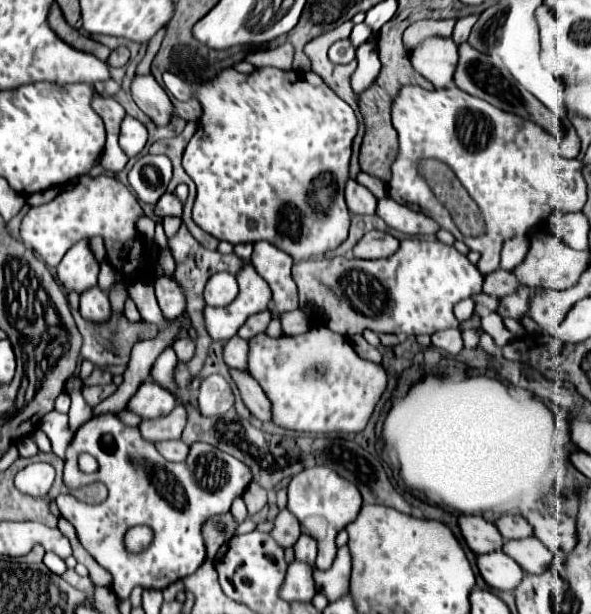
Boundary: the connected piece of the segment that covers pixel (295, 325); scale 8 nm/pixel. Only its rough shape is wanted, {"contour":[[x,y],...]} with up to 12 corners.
{"contour":[[301,309],[281,315],[285,335],[305,333],[309,317]]}

